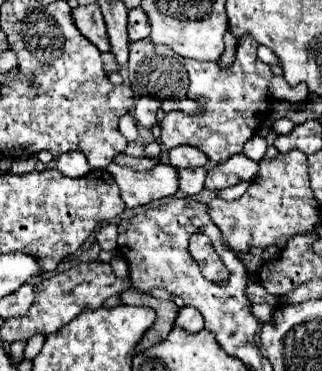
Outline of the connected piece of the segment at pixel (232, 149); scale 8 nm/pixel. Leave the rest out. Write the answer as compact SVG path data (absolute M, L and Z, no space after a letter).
M249 36L239 40L235 64L227 70L219 68L217 62L199 62L199 60L185 60L185 68L189 74L189 90L187 98L197 100L203 106L203 112L197 116L177 114L175 124L173 116L165 114L161 120L161 144L165 148L175 148L181 144L189 144L199 148L213 160L221 164L235 154L243 152L243 144L255 136L257 126L261 124L261 116L267 116L267 84L273 78L271 68L257 58L257 42Z

